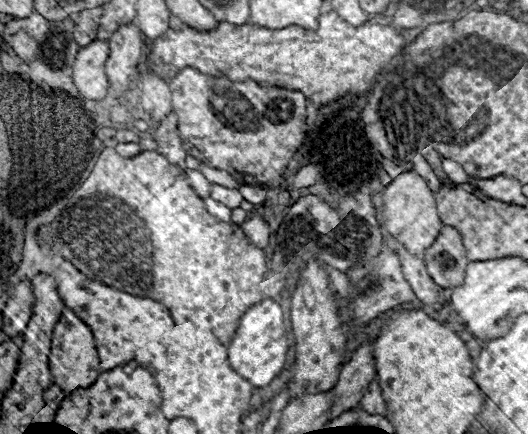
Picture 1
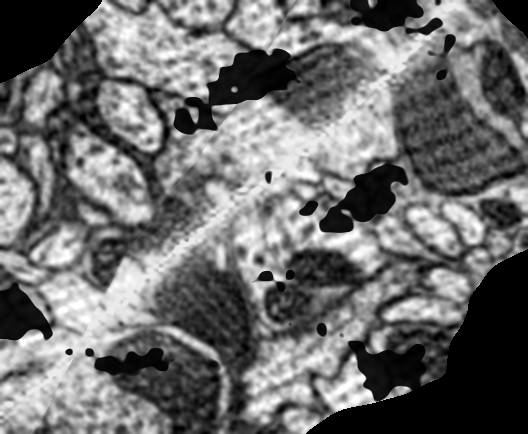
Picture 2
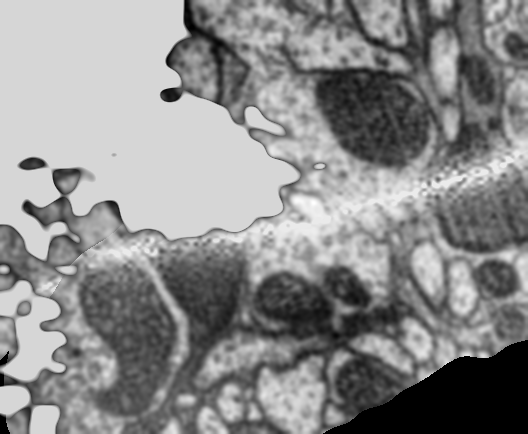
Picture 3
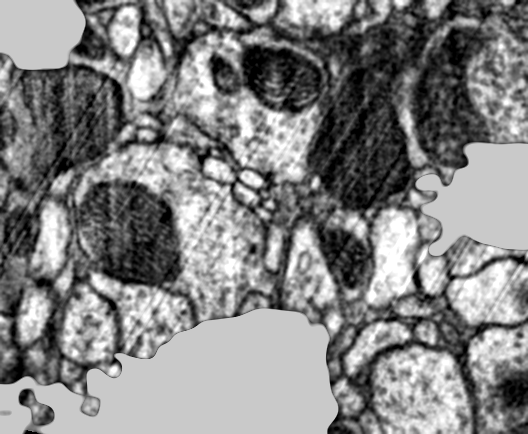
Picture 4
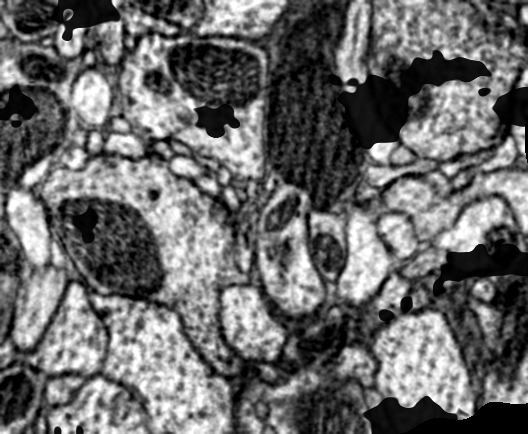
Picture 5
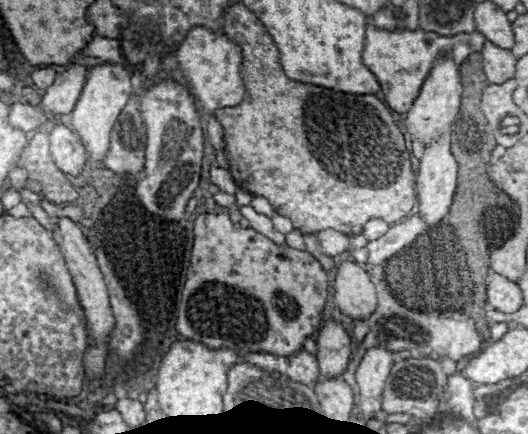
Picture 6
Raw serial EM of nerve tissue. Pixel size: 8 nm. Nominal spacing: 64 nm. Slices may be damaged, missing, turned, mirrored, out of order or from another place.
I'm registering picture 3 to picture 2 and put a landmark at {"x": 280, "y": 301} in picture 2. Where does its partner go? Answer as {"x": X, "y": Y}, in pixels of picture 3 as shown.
{"x": 276, "y": 288}

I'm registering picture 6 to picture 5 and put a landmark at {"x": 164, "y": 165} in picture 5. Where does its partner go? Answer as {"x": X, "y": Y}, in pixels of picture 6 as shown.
{"x": 298, "y": 222}

